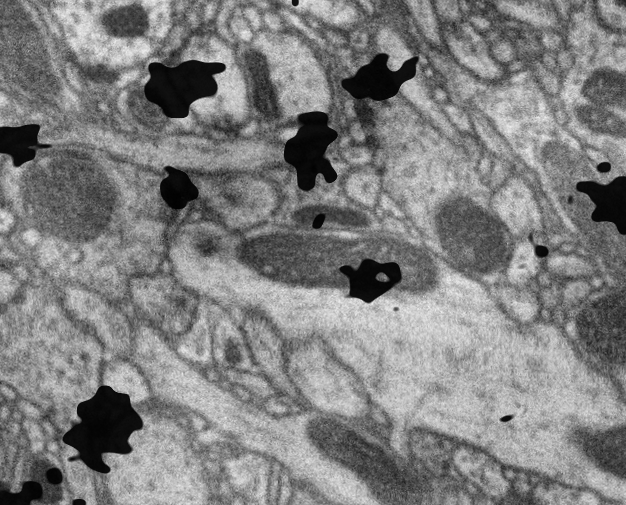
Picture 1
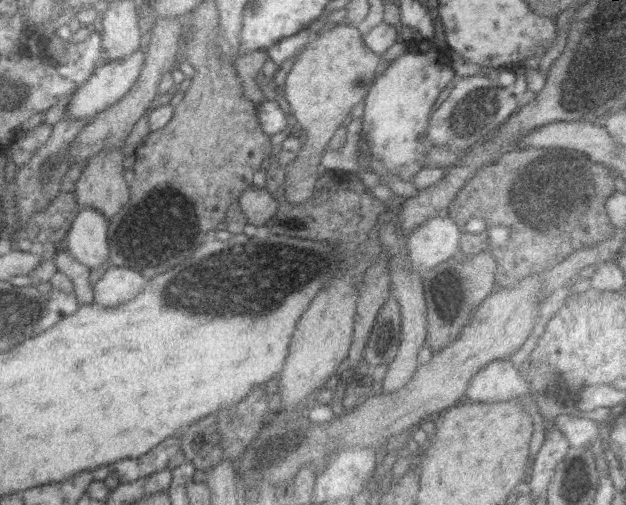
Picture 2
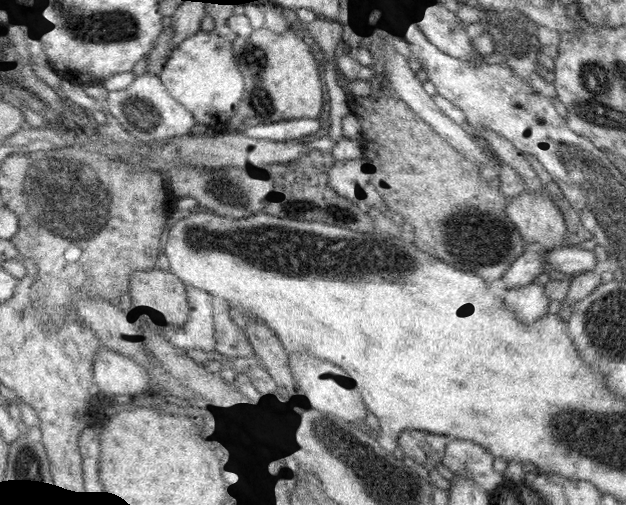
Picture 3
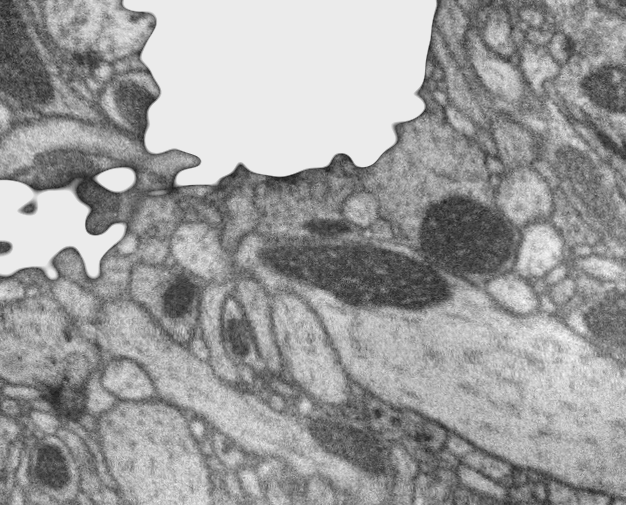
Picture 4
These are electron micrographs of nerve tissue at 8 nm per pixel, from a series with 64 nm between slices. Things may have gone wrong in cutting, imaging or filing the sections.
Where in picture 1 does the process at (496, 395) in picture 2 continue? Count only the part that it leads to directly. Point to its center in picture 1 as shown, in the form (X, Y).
(125, 384)

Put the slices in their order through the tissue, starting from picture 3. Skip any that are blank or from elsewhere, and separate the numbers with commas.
3, 1, 4, 2

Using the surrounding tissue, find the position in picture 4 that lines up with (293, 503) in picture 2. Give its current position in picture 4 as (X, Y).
(331, 499)

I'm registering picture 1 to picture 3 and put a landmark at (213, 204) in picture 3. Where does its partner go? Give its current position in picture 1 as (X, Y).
(220, 209)

